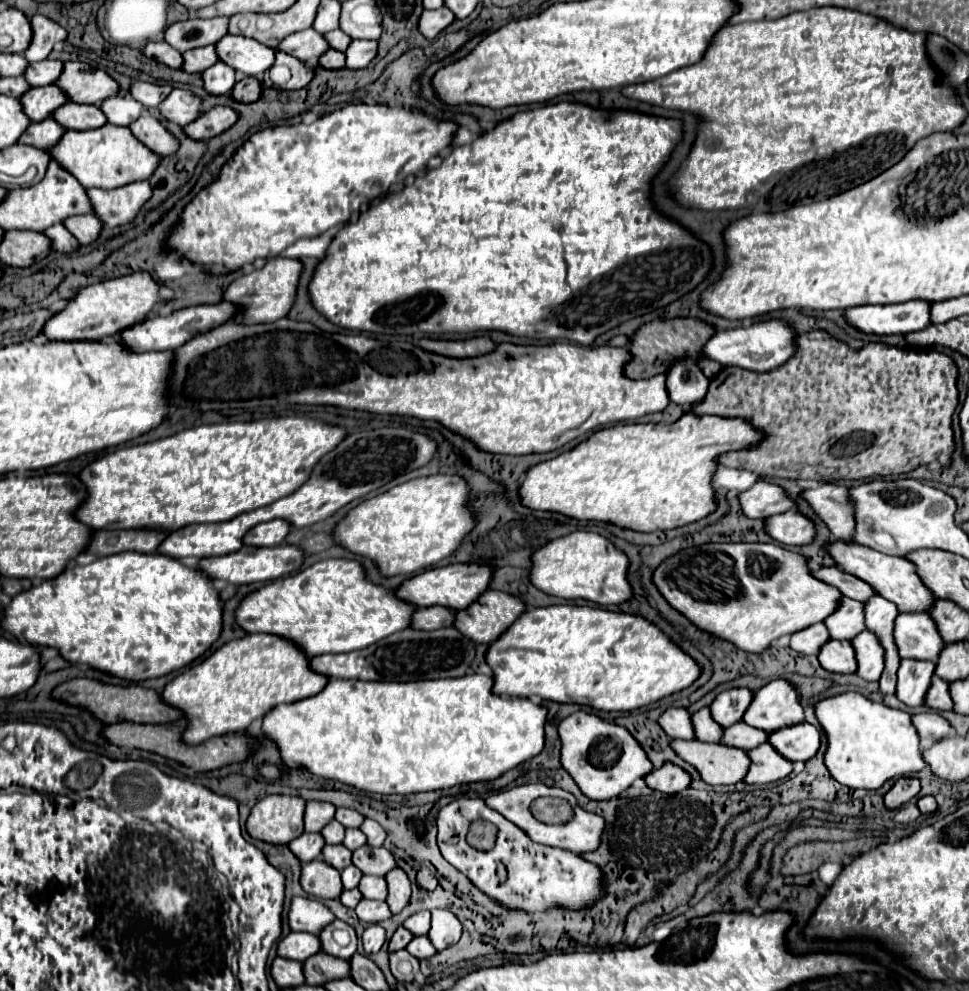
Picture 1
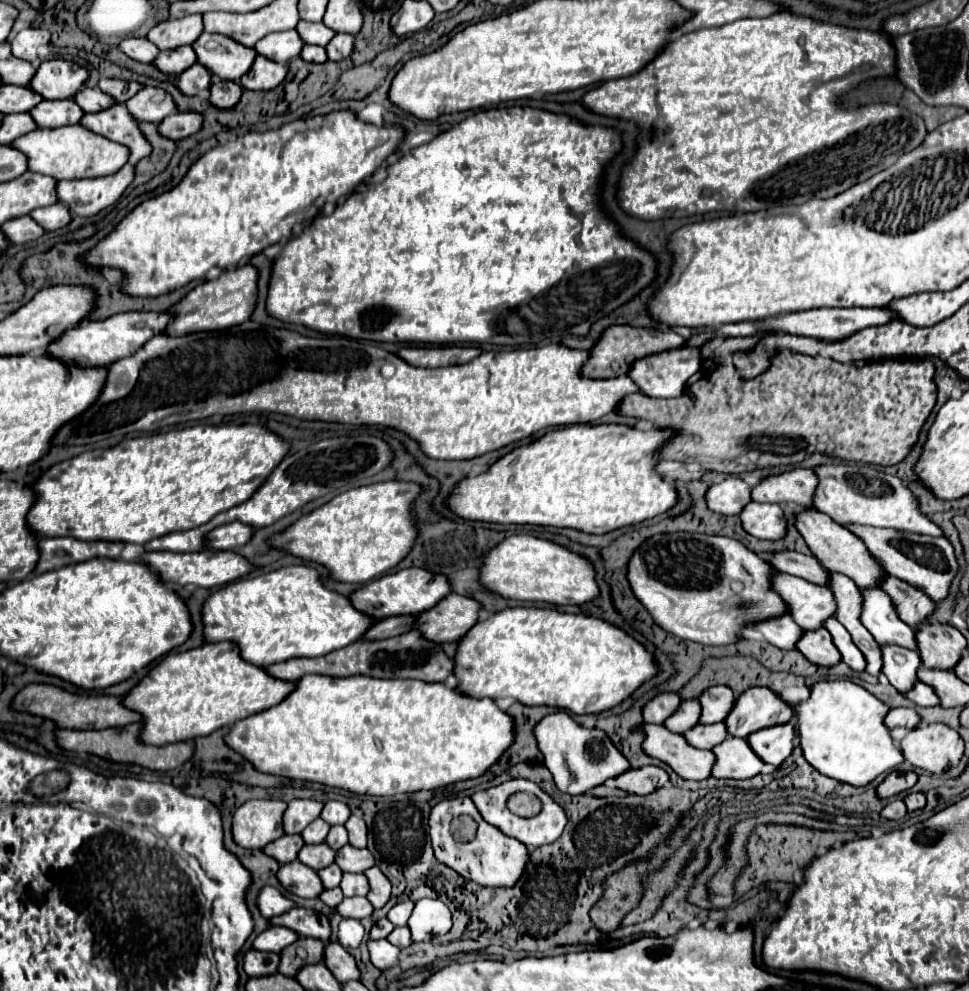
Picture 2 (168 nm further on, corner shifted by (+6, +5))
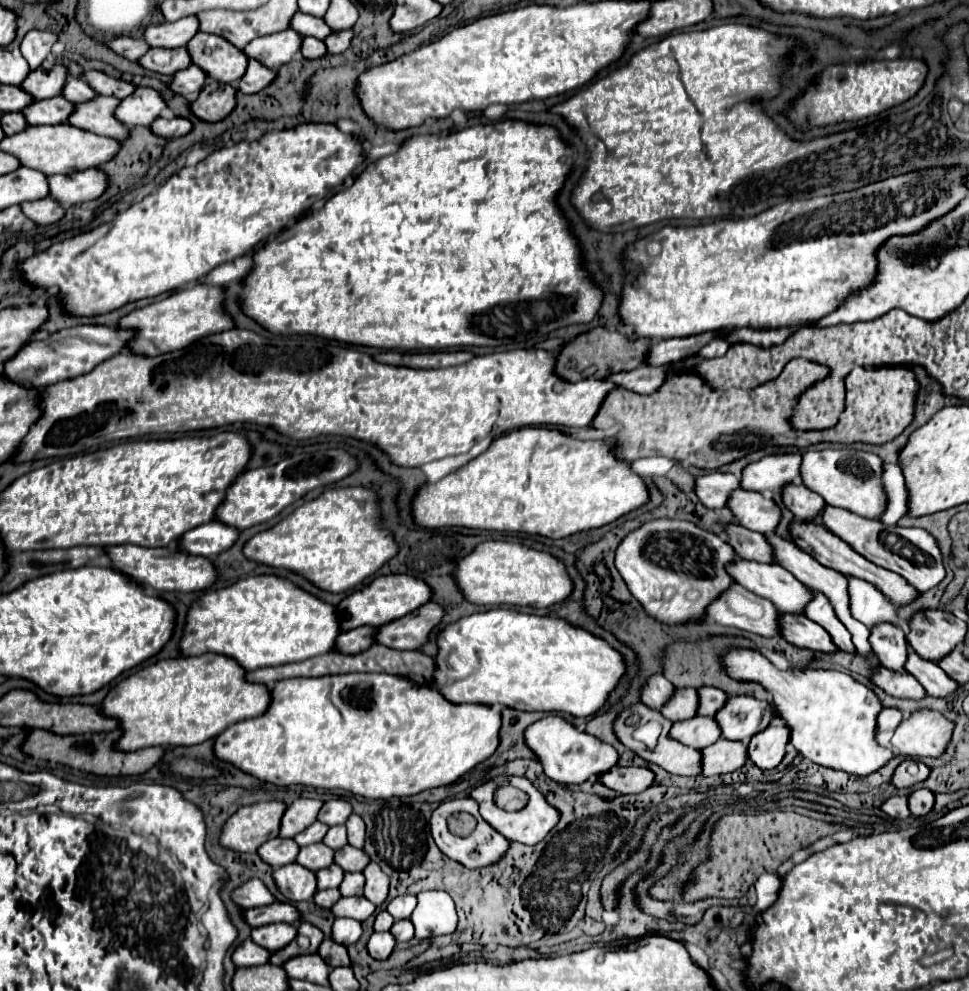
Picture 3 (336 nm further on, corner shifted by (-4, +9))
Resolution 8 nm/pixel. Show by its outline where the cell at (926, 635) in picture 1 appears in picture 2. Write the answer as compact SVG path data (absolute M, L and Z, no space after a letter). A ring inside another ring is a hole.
M877 587L859 589L863 597L863 609L859 621L873 635L873 639L881 643L897 643L901 647L917 649L915 631L897 619L897 611L893 611L889 595Z

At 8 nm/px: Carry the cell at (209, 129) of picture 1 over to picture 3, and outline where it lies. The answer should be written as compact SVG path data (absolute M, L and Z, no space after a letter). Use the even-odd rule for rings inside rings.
M159 117L151 123L151 131L155 131L155 135L161 135L165 139L175 139L175 137L183 137L193 129L189 119L183 117L173 117L173 119L165 119Z

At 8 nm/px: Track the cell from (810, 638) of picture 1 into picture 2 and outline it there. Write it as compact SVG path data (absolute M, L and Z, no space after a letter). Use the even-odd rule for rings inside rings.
M779 615L773 619L757 621L757 623L751 623L749 627L763 633L763 637L779 649L795 649L795 643L801 635L801 627L797 627L797 623L789 619L789 615Z

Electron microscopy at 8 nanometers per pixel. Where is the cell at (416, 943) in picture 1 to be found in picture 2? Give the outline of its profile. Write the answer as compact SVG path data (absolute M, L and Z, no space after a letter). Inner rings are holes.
M395 927L391 933L389 933L389 937L387 937L387 941L391 943L391 945L395 945L395 947L409 947L411 945L411 935L409 935L409 927Z

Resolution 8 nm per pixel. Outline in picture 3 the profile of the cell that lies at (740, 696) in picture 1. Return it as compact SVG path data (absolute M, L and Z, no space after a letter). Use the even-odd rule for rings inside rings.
M701 687L699 689L699 715L715 715L723 703L727 703L729 695L715 687Z

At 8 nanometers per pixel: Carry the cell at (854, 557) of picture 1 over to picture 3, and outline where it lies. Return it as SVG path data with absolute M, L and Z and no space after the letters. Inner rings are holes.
M787 485L783 491L783 503L797 517L797 521L817 521L825 507L823 499L807 491L803 485Z

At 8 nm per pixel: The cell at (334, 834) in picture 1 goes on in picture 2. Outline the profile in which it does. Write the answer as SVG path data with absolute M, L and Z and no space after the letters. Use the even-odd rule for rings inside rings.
M315 819L301 831L301 837L305 843L323 843L327 833L329 833L329 825L325 825L323 819Z

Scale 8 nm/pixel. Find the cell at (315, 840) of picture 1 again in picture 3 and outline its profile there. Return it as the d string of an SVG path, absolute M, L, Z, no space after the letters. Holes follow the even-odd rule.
M271 839L267 843L263 843L257 853L261 855L263 861L267 861L273 867L283 867L287 863L293 863L297 859L299 853L299 845L295 843L295 839Z

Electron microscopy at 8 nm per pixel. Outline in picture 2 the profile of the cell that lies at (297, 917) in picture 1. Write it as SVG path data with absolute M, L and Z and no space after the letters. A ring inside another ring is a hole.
M263 887L263 889L259 891L255 903L257 903L257 907L259 907L259 913L261 913L263 917L267 917L267 919L289 911L289 907L295 907L295 903L289 901L289 899L285 899L285 897L279 893L279 889L275 889L275 887Z

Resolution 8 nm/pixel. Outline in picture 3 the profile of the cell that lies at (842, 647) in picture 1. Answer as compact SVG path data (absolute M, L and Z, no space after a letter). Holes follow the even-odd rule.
M789 615L781 617L781 635L803 649L821 651L821 653L835 653L837 647L831 643L831 637L821 625L815 625L805 615Z

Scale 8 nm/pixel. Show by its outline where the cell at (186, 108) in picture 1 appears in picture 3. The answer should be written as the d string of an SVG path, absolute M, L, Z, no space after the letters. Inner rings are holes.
M137 87L135 93L121 101L121 105L115 111L115 117L127 127L135 125L149 127L157 117L161 117L165 107L167 105L163 103L159 91L153 91L151 87Z

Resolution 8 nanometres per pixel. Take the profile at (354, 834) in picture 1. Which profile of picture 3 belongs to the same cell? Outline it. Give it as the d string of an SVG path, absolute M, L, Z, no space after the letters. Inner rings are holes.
M335 825L327 831L325 839L323 839L325 845L329 845L331 849L341 849L347 845L347 827L345 825Z

